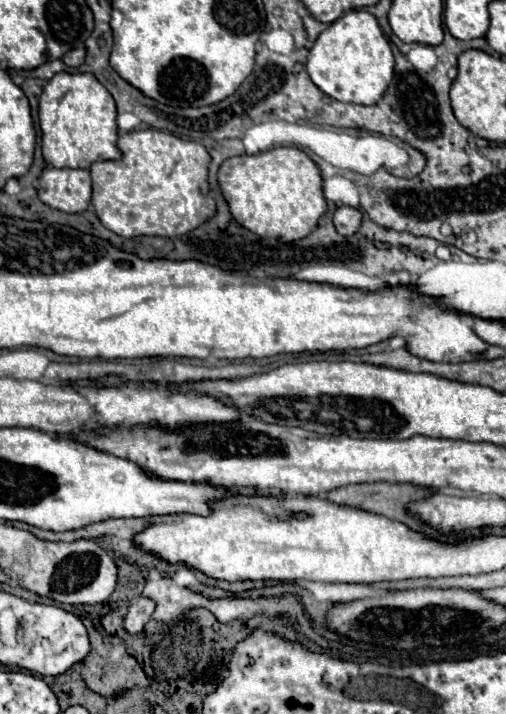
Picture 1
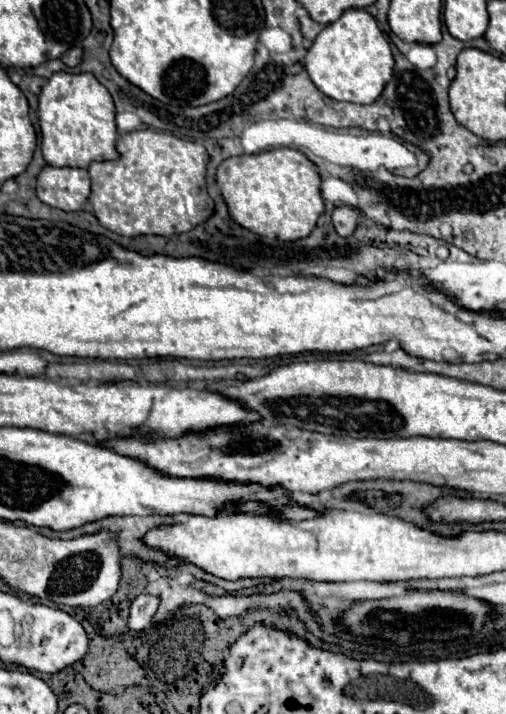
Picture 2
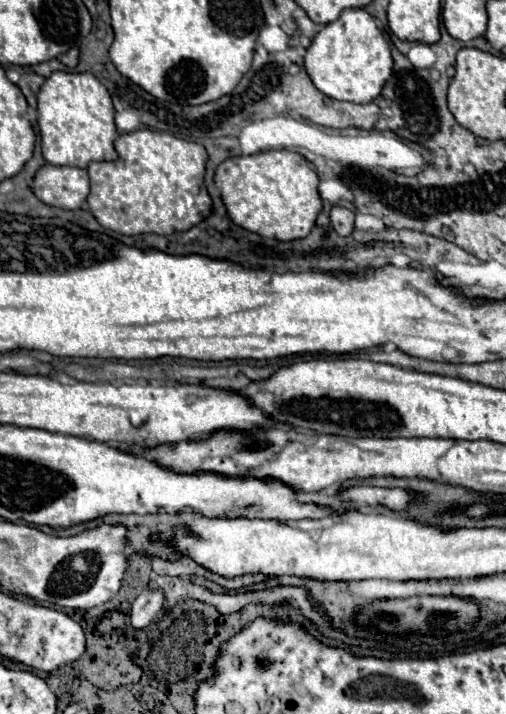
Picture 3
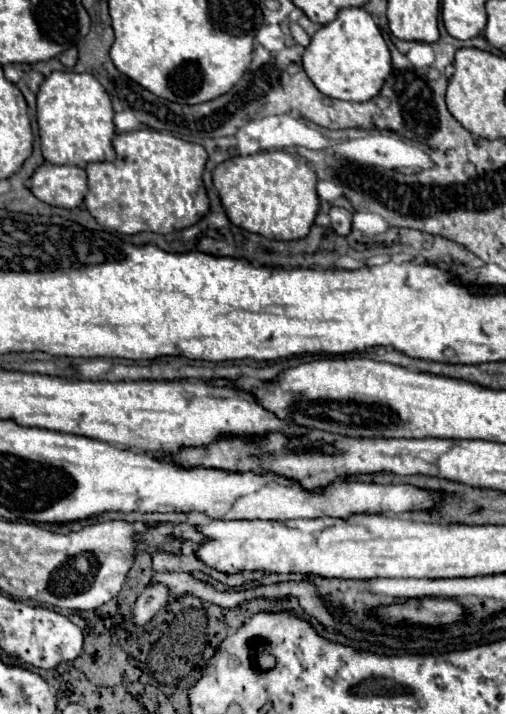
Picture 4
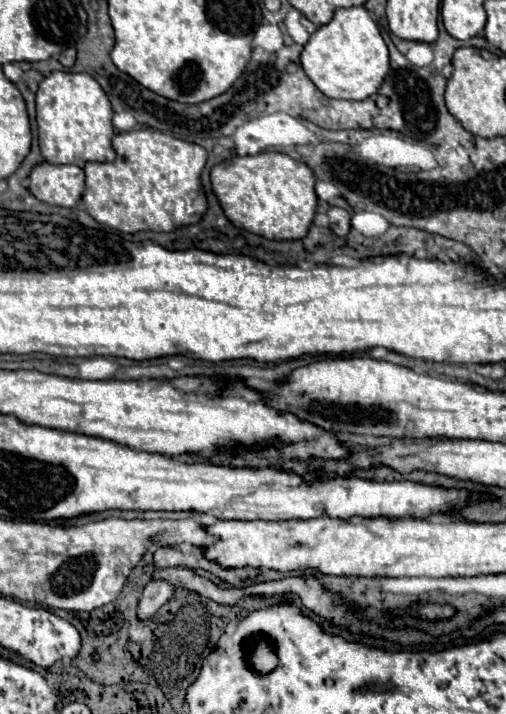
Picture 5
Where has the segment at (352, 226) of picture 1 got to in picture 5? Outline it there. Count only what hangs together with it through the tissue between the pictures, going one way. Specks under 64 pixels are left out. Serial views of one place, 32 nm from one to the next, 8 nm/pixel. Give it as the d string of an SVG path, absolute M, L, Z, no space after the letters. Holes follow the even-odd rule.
M330 208L328 210L330 216L330 228L334 234L338 236L346 236L350 232L350 212L346 212L344 208Z

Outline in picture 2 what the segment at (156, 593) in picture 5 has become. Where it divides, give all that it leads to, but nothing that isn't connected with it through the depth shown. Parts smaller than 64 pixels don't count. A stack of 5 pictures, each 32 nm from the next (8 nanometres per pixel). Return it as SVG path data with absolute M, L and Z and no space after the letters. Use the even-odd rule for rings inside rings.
M140 594L132 600L130 604L130 616L128 616L128 628L134 632L142 632L148 628L152 616L156 614L158 608L156 596L148 596L148 594Z

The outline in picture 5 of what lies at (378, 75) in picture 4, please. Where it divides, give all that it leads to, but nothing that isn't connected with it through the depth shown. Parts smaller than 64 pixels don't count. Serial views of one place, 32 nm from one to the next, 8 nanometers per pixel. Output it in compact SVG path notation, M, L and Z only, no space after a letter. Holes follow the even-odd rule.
M362 6L338 8L334 18L310 36L300 60L306 76L322 94L342 100L366 100L374 96L390 70L388 46L376 22Z

